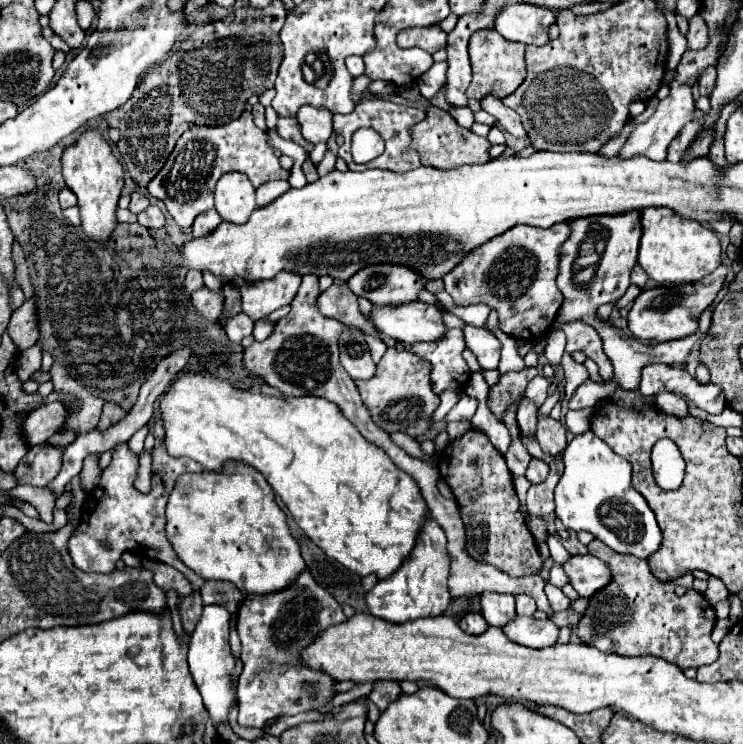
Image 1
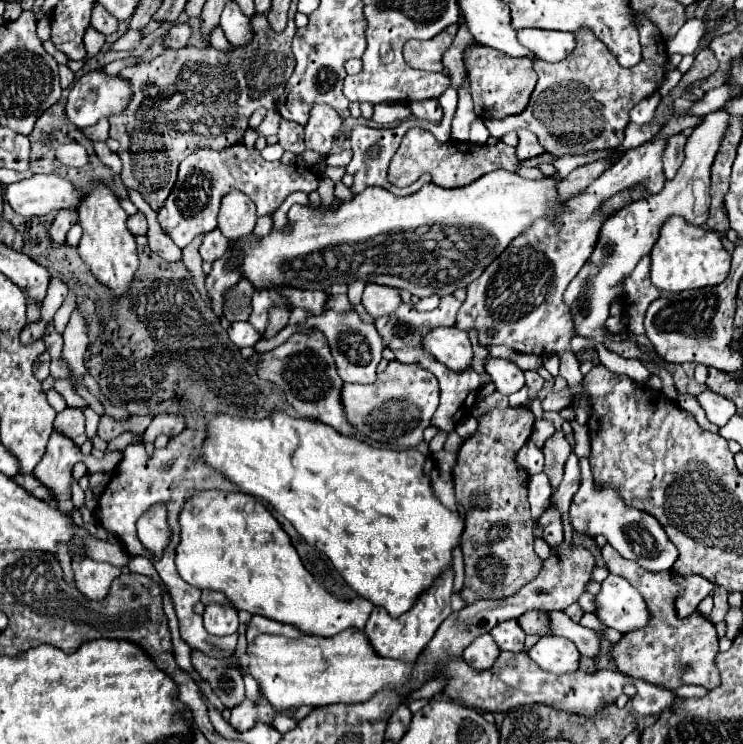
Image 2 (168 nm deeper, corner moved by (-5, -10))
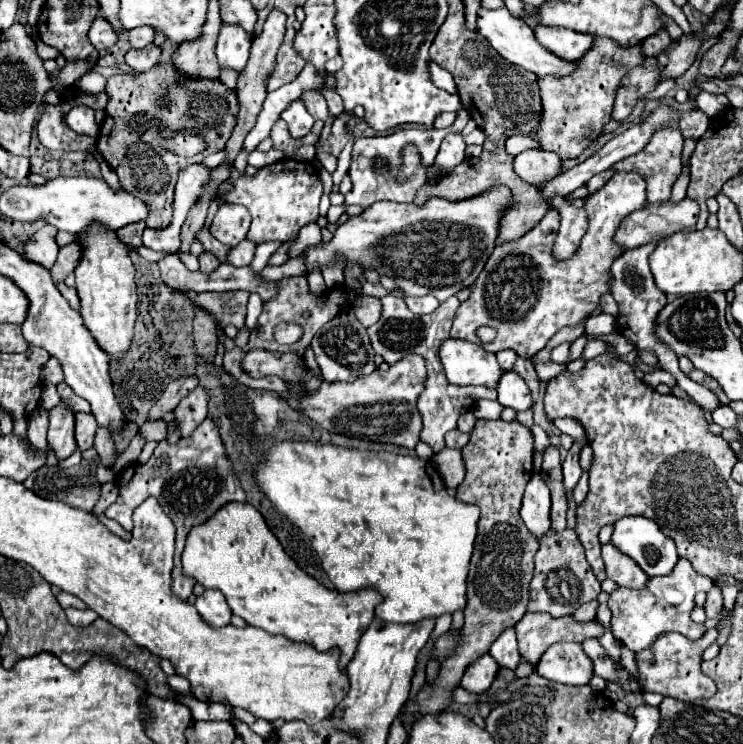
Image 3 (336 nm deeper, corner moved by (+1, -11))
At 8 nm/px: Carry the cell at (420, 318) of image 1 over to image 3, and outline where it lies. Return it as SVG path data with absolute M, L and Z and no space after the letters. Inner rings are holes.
M449 338L441 344L439 356L445 366L447 380L457 386L497 388L503 376L503 368L495 354L485 352L481 344Z

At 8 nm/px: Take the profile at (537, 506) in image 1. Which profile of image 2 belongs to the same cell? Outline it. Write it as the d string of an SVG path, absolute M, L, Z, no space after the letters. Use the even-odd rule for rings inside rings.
M569 455L567 463L565 463L565 473L563 473L563 481L559 483L559 487L553 491L551 495L551 509L557 509L559 513L567 513L569 511L569 503L571 503L571 495L573 491L577 491L577 479L579 479L579 467L577 467L579 459L577 455Z

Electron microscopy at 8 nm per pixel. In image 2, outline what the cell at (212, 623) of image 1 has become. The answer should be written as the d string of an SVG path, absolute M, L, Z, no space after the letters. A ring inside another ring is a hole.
M207 605L205 613L203 613L203 621L205 621L205 629L211 635L231 635L237 631L239 619L237 619L237 611L231 607L223 607L223 605Z

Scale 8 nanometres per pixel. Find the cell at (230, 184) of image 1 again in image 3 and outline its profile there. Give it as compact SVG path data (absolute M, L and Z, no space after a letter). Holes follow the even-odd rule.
M221 204L209 230L219 242L233 248L241 240L245 240L249 224L251 224L251 216L247 208L237 206L237 204Z

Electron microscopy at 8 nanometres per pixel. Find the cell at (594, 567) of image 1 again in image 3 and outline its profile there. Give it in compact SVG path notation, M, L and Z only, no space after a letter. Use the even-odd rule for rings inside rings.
M683 558L677 562L675 572L671 572L671 576L649 578L647 586L641 590L617 588L609 598L609 608L613 612L611 624L613 624L615 638L633 652L651 648L655 644L655 640L667 632L679 632L689 640L699 640L707 632L707 628L705 628L705 624L691 622L689 614L695 606L695 602L693 602L695 594L699 590L709 590L711 586L713 586L713 580L695 572L691 562L687 558Z

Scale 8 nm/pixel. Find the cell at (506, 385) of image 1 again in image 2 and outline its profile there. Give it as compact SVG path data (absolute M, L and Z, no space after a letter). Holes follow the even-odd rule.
M507 407L491 409L479 417L479 429L475 435L465 439L459 449L457 463L453 467L453 483L457 501L465 507L465 531L461 535L461 549L465 557L465 585L463 599L473 603L477 599L501 599L517 593L523 585L531 583L543 565L543 559L533 549L533 529L531 513L527 501L527 481L529 475L515 463L515 451L523 447L533 429L535 417L527 407Z

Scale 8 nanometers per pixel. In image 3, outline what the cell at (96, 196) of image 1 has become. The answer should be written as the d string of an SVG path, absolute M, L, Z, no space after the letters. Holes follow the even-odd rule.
M91 228L91 232L85 232L79 236L83 240L83 260L79 262L79 268L75 270L77 276L77 296L79 296L79 314L83 318L85 328L91 332L93 340L97 342L103 352L107 352L111 358L119 360L127 354L131 340L133 340L133 326L137 318L137 292L135 292L135 268L129 258L127 246L115 236L115 232L103 232L103 228Z

